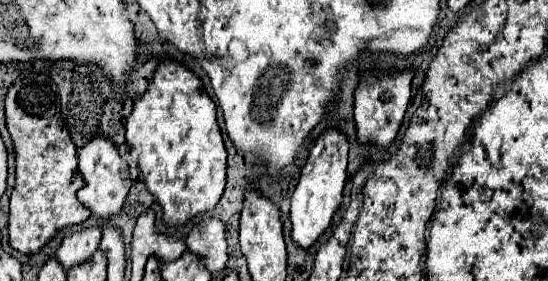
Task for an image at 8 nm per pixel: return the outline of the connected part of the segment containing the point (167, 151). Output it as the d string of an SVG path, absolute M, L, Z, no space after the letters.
M163 61L149 81L147 93L135 103L127 119L127 149L137 155L137 165L143 173L147 191L157 199L163 209L163 223L167 227L181 227L199 213L213 211L225 189L225 161L227 151L215 117L217 109L213 99L205 93L201 81L183 65Z

